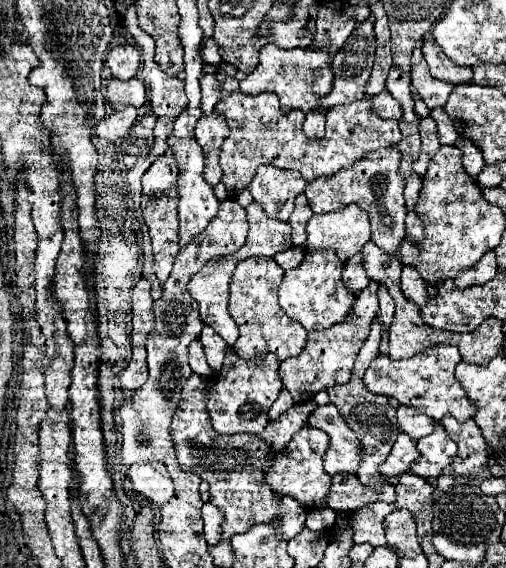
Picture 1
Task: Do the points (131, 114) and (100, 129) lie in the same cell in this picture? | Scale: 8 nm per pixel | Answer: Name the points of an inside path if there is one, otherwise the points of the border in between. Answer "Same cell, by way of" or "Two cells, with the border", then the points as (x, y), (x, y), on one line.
Same cell, by way of (115, 124)

